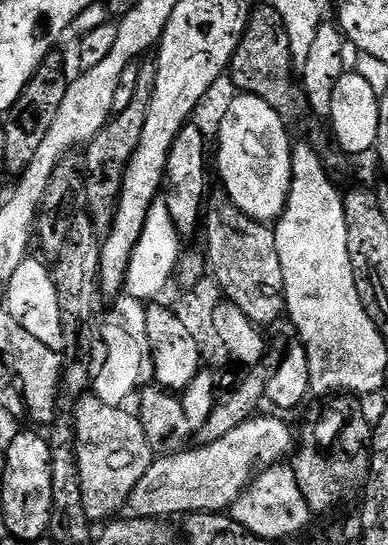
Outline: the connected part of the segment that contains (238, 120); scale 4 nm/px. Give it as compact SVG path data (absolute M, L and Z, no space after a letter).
M248 93L235 95L231 101L231 118L219 129L219 173L223 176L222 188L231 196L231 202L254 221L274 223L283 214L291 186L293 148L293 140L287 134L287 129L288 126L277 115L277 111L273 111L273 107L265 103L265 99Z

